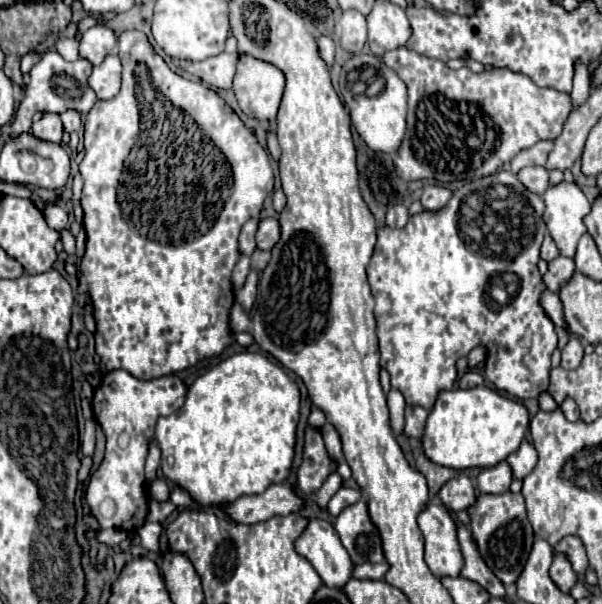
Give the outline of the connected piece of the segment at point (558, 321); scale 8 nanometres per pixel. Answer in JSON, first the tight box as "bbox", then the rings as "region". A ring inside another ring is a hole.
{"bbox":[540,289,566,327],"region":[[[544,289],[544,291],[542,291],[542,297],[540,297],[540,305],[542,305],[544,313],[552,319],[554,325],[566,327],[564,315],[562,315],[562,303],[560,303],[560,299],[558,299],[556,293],[550,293],[548,289]]]}

